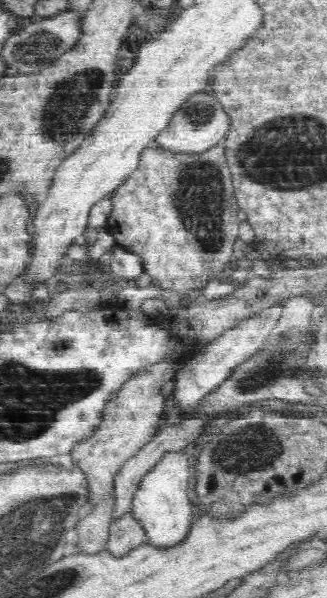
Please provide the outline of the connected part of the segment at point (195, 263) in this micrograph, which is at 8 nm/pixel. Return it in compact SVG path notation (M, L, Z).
M152 142L140 154L137 170L114 191L110 201L113 210L106 229L116 244L140 257L143 272L152 277L151 286L164 290L165 298L169 292L177 292L194 302L212 274L228 271L241 221L237 219L239 207L222 147L194 155L162 151Z

